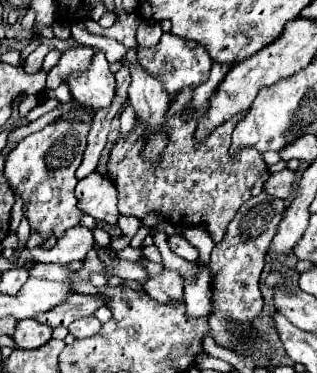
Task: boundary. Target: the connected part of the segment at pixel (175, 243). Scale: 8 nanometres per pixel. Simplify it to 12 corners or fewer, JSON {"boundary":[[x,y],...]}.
{"boundary":[[182,235],[168,237],[172,251],[190,261],[198,261],[198,249]]}

